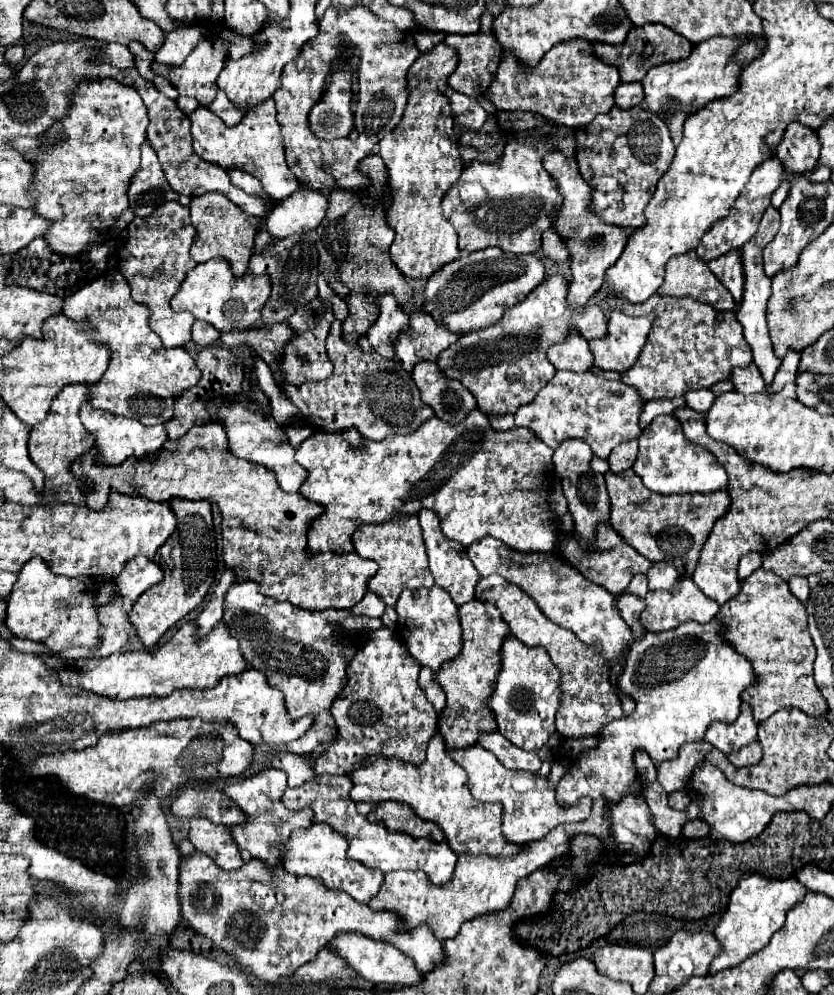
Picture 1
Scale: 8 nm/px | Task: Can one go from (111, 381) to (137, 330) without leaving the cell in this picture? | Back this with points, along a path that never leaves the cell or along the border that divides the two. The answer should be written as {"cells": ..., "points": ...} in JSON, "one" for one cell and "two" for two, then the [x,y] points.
{"cells":"one","points":[[122,373],[122,357]]}

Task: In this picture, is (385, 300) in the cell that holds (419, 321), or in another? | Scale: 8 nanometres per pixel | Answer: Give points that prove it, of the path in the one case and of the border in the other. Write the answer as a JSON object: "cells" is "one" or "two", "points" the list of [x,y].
{"cells":"two","points":[[397,360],[396,352],[393,350],[394,337],[396,337],[399,332],[405,331],[407,328],[409,328],[410,311]]}

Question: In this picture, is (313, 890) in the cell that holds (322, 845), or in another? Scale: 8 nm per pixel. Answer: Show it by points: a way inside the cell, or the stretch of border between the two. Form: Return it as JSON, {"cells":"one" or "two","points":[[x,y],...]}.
{"cells":"two","points":[[281,866],[292,875],[313,877],[320,881],[320,883],[323,883],[324,887],[328,889],[345,891],[360,903],[368,904]]}

